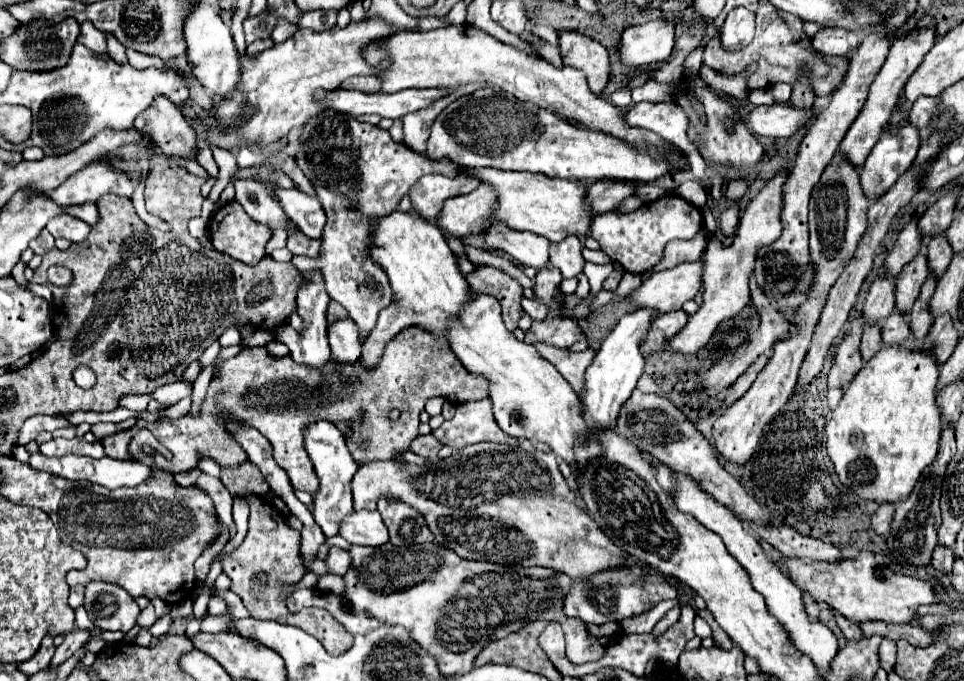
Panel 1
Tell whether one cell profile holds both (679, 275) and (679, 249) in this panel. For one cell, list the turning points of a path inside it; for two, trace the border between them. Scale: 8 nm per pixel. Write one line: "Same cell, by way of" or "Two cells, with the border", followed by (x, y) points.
Two cells, with the border (643, 282), (656, 272), (677, 266), (682, 264), (682, 262), (693, 262), (703, 257)

